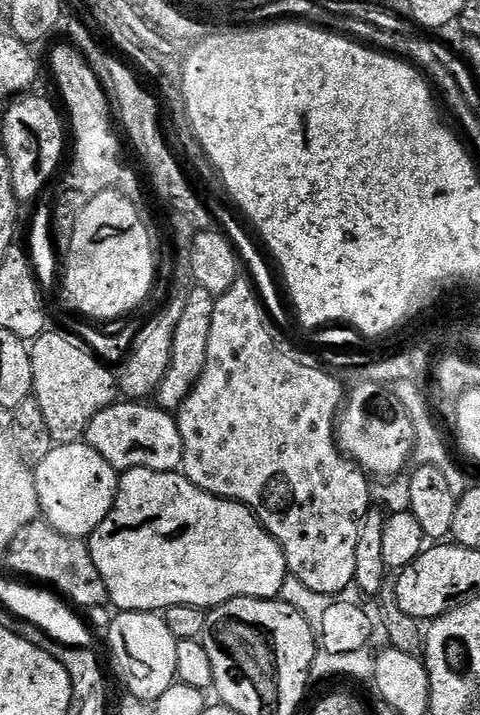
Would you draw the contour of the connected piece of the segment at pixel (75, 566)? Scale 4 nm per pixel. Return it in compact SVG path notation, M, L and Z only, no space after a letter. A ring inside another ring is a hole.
M43 519L33 520L19 532L8 547L6 559L14 571L21 572L24 576L33 576L36 579L33 581L41 585L51 586L77 609L87 610L99 604L109 603L106 582L102 582L102 574L98 574L98 566L94 566L94 558L87 543L83 539L67 536Z

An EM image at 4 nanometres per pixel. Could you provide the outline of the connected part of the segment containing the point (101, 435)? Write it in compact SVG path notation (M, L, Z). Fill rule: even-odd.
M117 402L90 422L86 443L117 470L149 468L174 472L184 463L184 443L177 417L172 416L175 415L171 411L148 402Z

